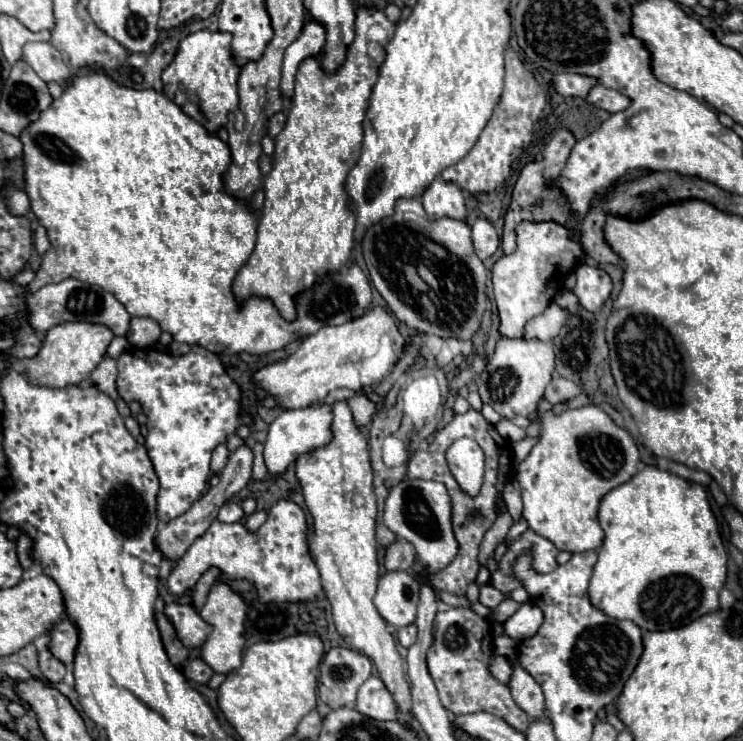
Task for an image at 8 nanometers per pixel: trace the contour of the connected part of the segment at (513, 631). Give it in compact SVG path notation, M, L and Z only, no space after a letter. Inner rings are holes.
M525 603L525 605L519 607L519 611L511 619L507 619L503 623L505 635L509 635L515 641L529 639L529 637L533 637L539 631L543 621L545 621L543 611L537 605L533 605L533 603Z

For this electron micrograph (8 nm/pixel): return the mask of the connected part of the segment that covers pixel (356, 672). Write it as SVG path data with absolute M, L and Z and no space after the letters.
M333 647L319 665L319 697L331 709L353 705L357 689L371 677L371 659L347 647Z

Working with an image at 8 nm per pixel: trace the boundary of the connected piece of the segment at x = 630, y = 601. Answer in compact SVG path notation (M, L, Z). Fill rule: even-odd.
M645 465L631 481L615 487L613 491L609 491L601 499L599 523L601 523L601 529L605 531L605 541L603 541L603 545L599 549L599 559L595 563L593 577L589 581L589 597L591 597L591 603L597 609L601 609L603 613L611 615L613 619L629 619L629 621L637 623L645 631L667 631L667 629L683 627L683 625L695 621L697 617L719 609L719 591L721 591L721 587L725 583L725 577L727 577L727 551L725 551L725 545L721 541L719 527L717 527L715 517L713 517L713 511L711 511L711 505L709 505L709 499L707 499L707 491L705 491L703 485L687 481L687 479L681 479L681 477L673 475L671 471L663 471L663 469L655 467L655 465Z

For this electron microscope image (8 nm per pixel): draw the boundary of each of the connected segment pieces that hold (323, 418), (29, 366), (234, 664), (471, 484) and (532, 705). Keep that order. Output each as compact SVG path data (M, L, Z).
M319 405L319 407L303 407L303 409L287 409L283 411L271 425L265 441L265 465L271 475L281 475L285 469L295 463L299 455L311 453L315 449L325 447L333 439L331 431L331 421L333 421L333 409L331 405Z
M61 323L47 331L41 339L41 349L31 359L15 359L9 369L21 373L33 385L63 389L69 385L79 385L103 359L113 333L107 327L99 327L95 323Z
M217 581L213 583L207 601L201 609L201 617L213 625L211 635L207 637L205 645L201 647L203 661L215 671L215 673L229 673L239 667L243 647L245 647L245 615L247 615L247 603L245 599L231 589L227 581Z
M461 437L447 449L447 463L463 491L467 491L469 495L477 495L483 483L483 449L473 439Z
M513 665L513 675L509 683L511 695L515 703L531 717L531 719L543 719L545 717L545 701L543 701L543 691L535 679L521 667Z

